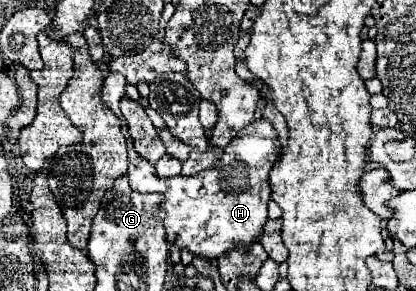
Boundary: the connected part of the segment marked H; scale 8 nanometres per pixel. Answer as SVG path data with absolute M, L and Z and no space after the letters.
M256 120L230 140L222 158L206 172L194 176L158 178L154 164L138 156L131 138L127 140L130 186L138 192L160 192L164 196L164 226L170 242L188 248L196 256L218 258L232 246L248 246L258 240L268 220L270 182L268 172L280 154L278 134L268 120Z

